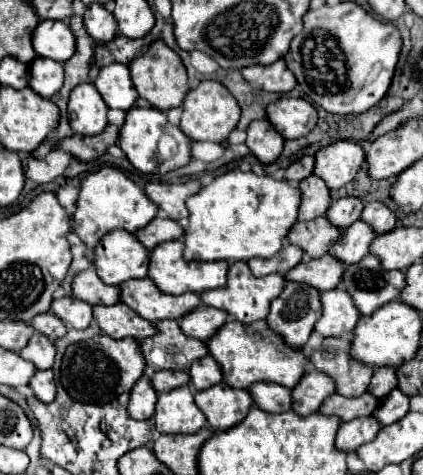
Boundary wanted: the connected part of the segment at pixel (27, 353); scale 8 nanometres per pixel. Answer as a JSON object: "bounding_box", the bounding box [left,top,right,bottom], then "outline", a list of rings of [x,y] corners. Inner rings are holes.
{"bounding_box":[18,334,54,370],"outline":[[[34,334],[28,344],[18,352],[22,358],[26,358],[28,362],[32,362],[36,366],[36,370],[48,370],[54,362],[54,344],[42,336],[42,334]]]}

